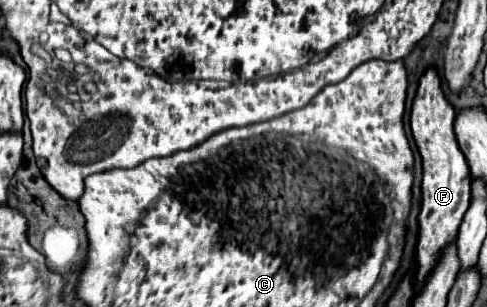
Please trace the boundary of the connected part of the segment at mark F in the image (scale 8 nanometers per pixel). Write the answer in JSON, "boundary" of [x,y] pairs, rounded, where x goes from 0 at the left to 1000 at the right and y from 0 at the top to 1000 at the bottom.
{"boundary":[[[885,215],[860,261],[856,313],[848,326],[848,358],[844,358],[844,423],[860,502],[869,515],[869,658],[860,691],[852,945],[864,938],[873,899],[893,866],[910,801],[918,801],[918,788],[934,775],[943,749],[943,723],[959,684],[959,658],[967,651],[967,560],[955,502],[943,489],[943,469],[934,463],[930,391],[934,391],[934,358],[906,287],[906,248],[897,221]]]}

